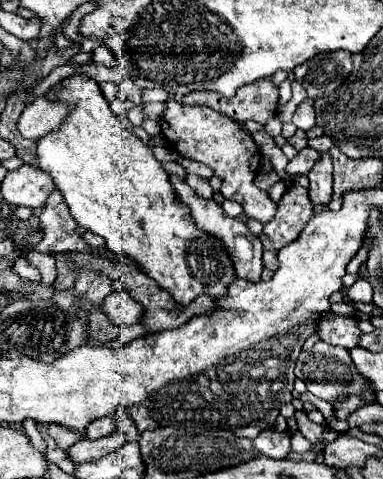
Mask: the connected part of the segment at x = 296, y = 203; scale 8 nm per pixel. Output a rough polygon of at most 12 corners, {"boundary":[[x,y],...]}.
{"boundary":[[284,191],[264,225],[264,267],[276,271],[278,251],[312,219],[308,191]]}

